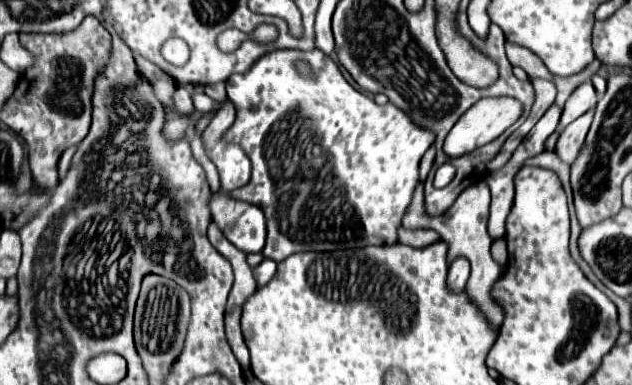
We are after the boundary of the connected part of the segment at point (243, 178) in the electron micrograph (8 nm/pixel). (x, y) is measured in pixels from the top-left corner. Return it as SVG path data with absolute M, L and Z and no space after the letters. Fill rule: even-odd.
M227 99L223 107L217 111L211 125L203 133L203 145L205 145L207 157L215 163L221 177L221 189L225 193L247 185L251 179L251 161L247 159L243 149L239 149L237 145L225 143L221 139L223 133L233 125L235 115L237 115L235 105Z

